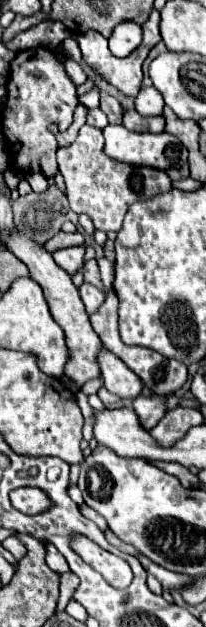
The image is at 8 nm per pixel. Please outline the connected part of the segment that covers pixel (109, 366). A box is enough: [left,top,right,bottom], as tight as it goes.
[99,349,143,399]

